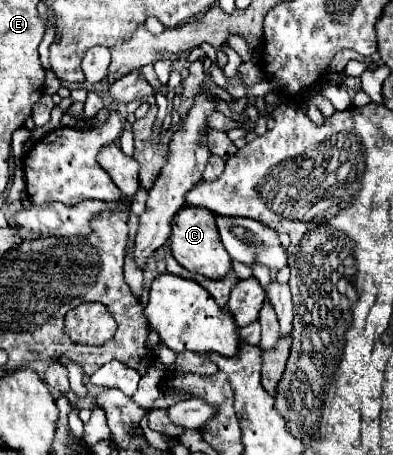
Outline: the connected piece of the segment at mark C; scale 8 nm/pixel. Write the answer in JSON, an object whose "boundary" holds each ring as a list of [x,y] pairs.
{"boundary":[[[183,207],[177,217],[173,219],[173,231],[169,237],[169,249],[171,255],[177,259],[179,265],[183,265],[187,271],[201,273],[203,277],[211,279],[223,279],[227,271],[231,271],[231,257],[225,251],[225,247],[219,241],[215,215],[201,207]]]}

